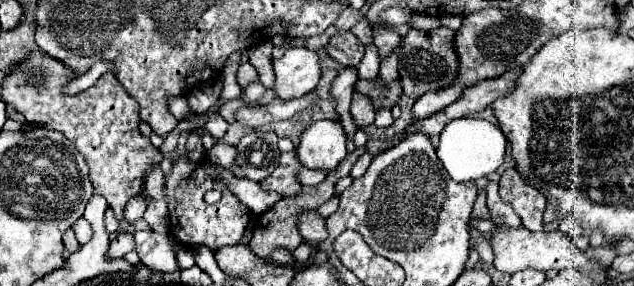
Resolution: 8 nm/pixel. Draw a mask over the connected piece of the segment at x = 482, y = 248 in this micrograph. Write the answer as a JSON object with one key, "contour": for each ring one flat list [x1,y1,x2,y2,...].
{"contour":[[479,232,479,236,477,236,477,240,475,240,475,250,479,252,479,258,483,260,483,262,493,262,493,250,491,250,491,244,485,240,485,236]]}

